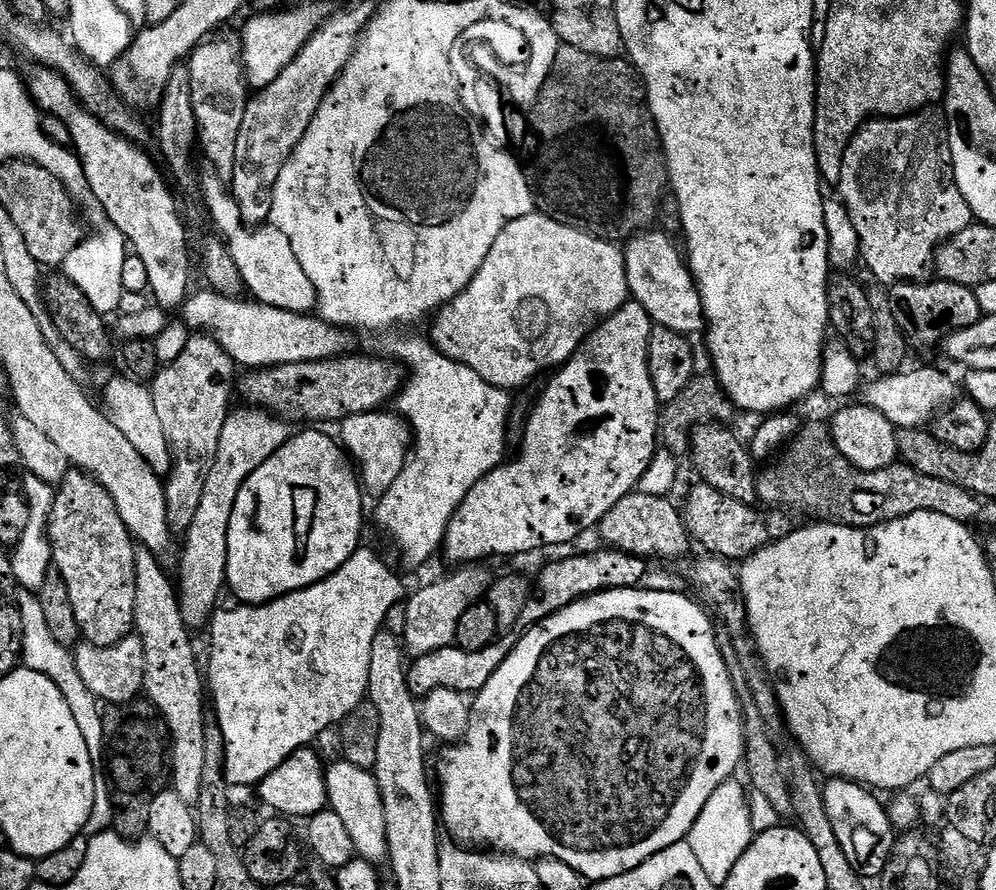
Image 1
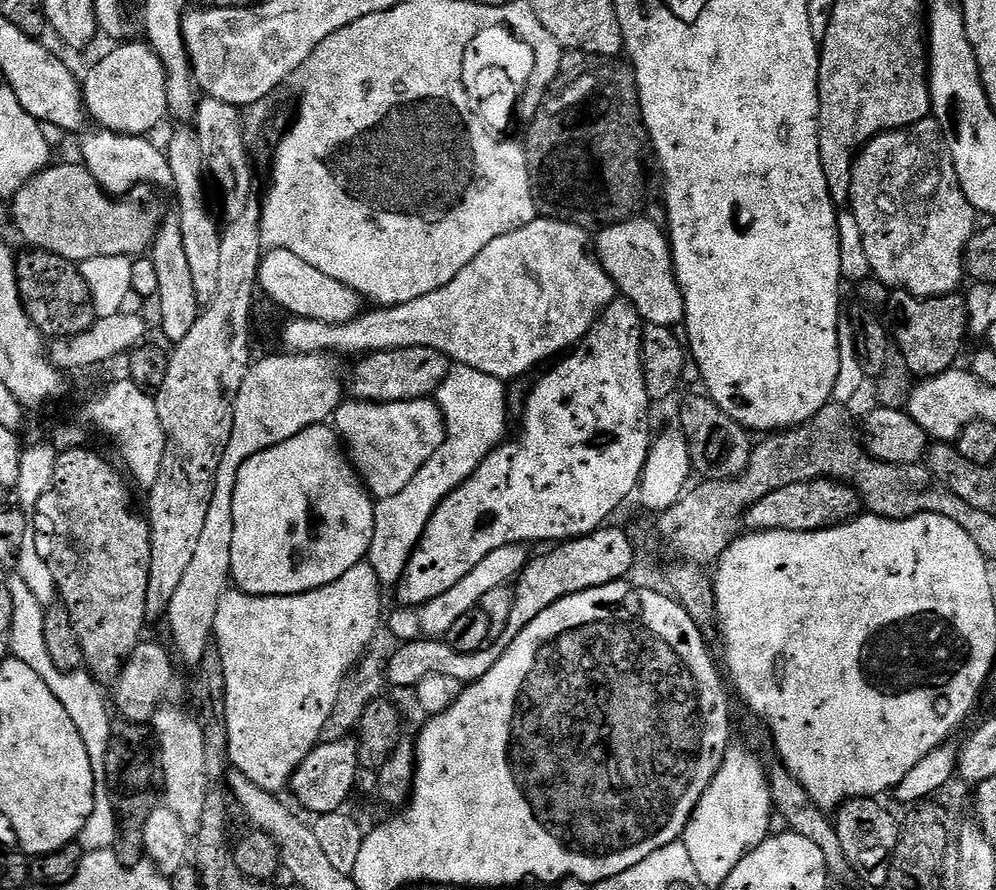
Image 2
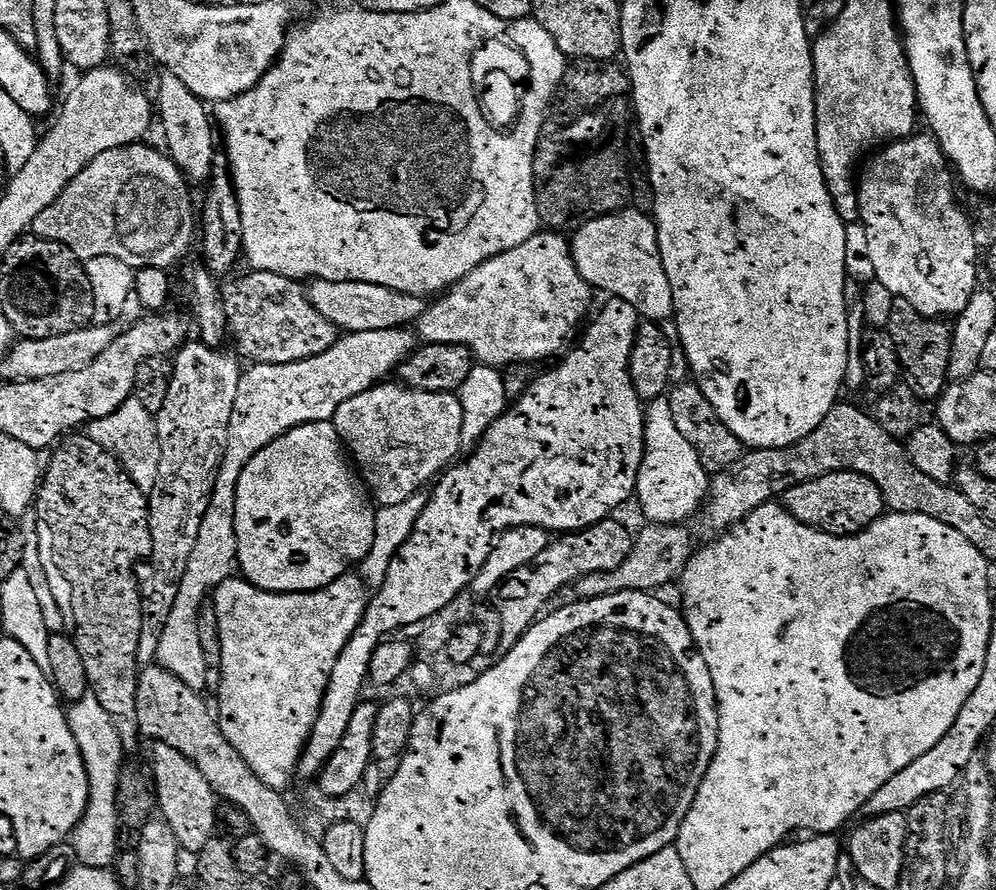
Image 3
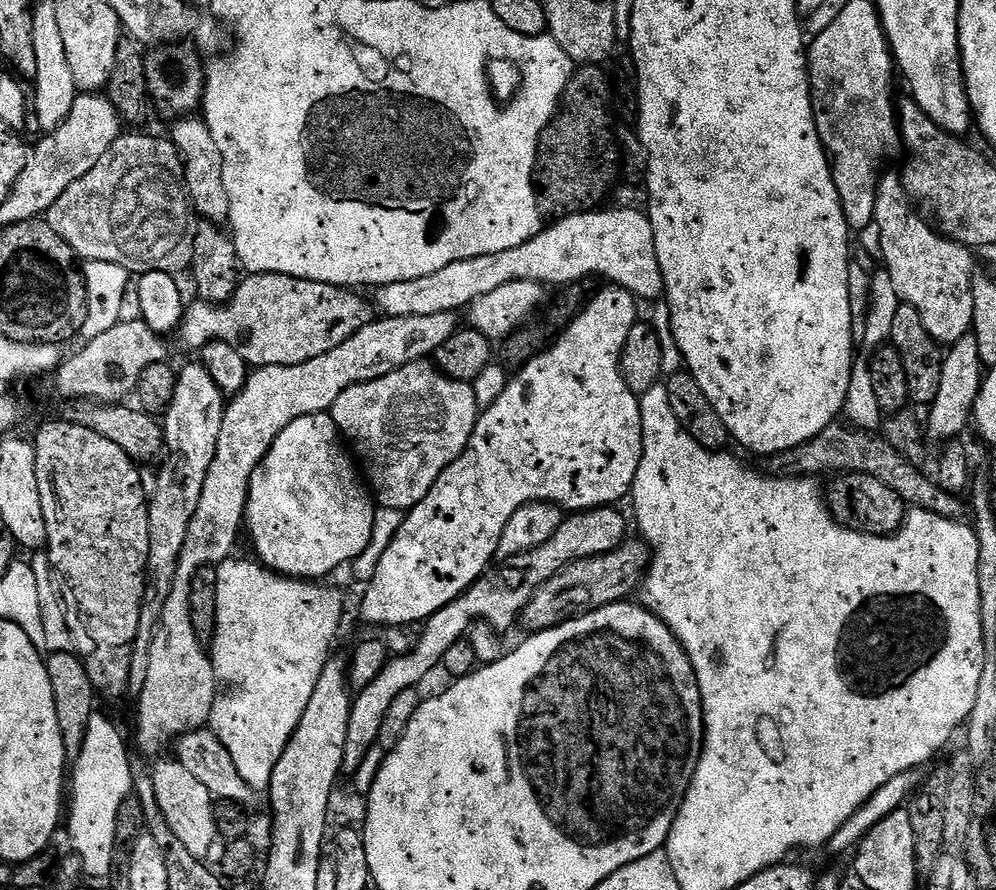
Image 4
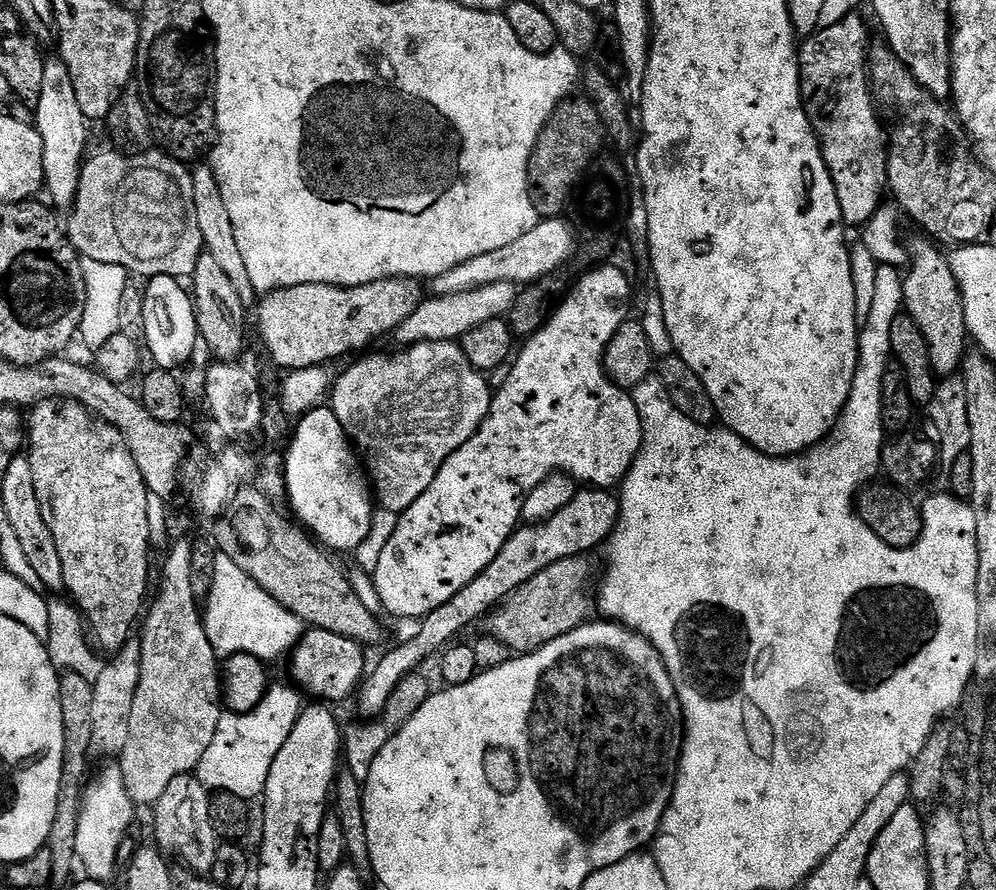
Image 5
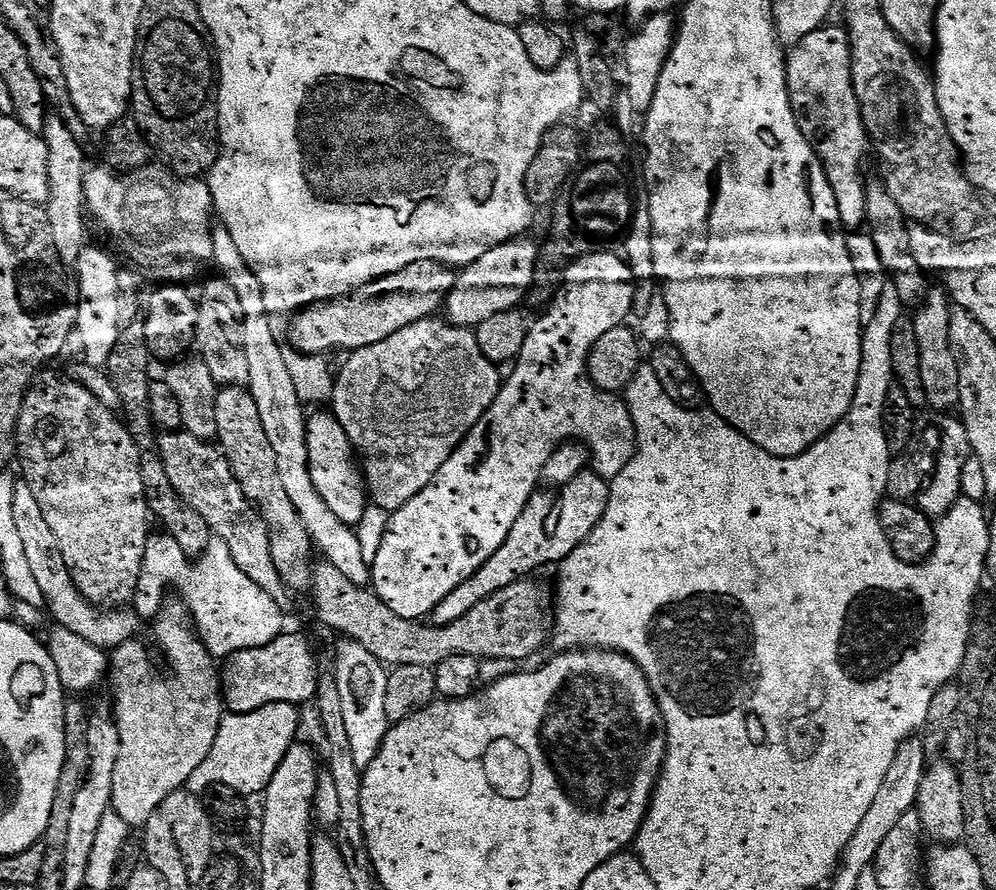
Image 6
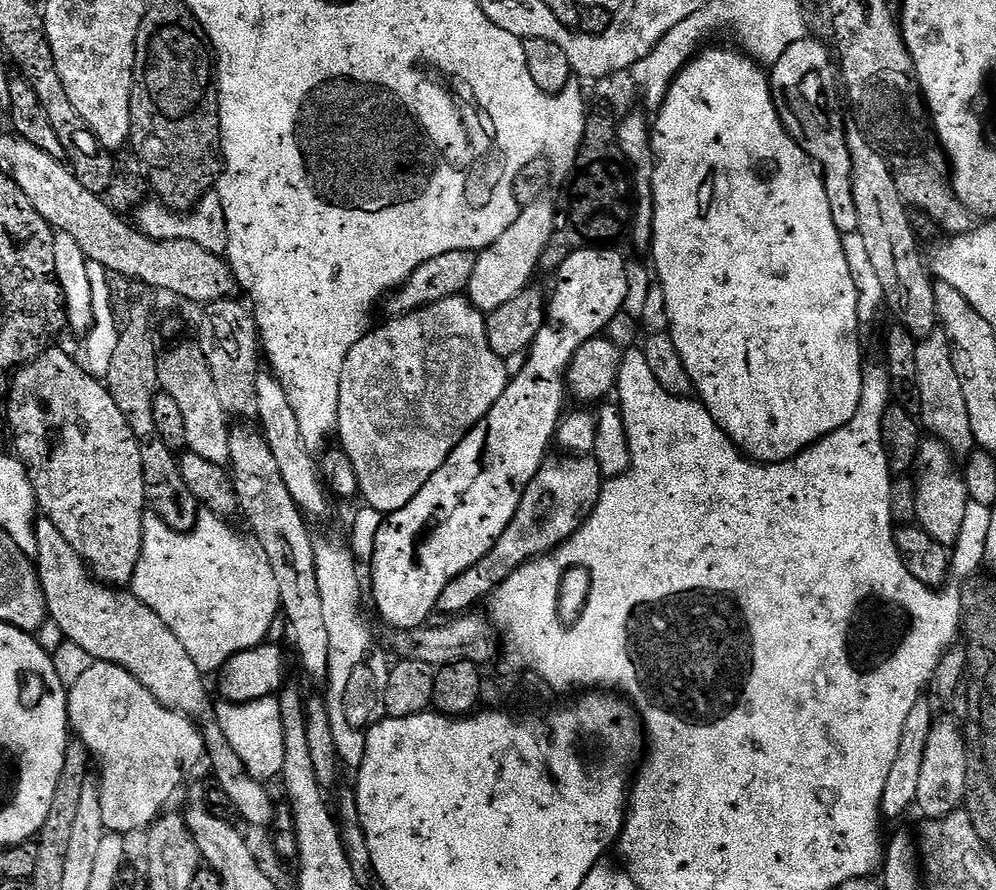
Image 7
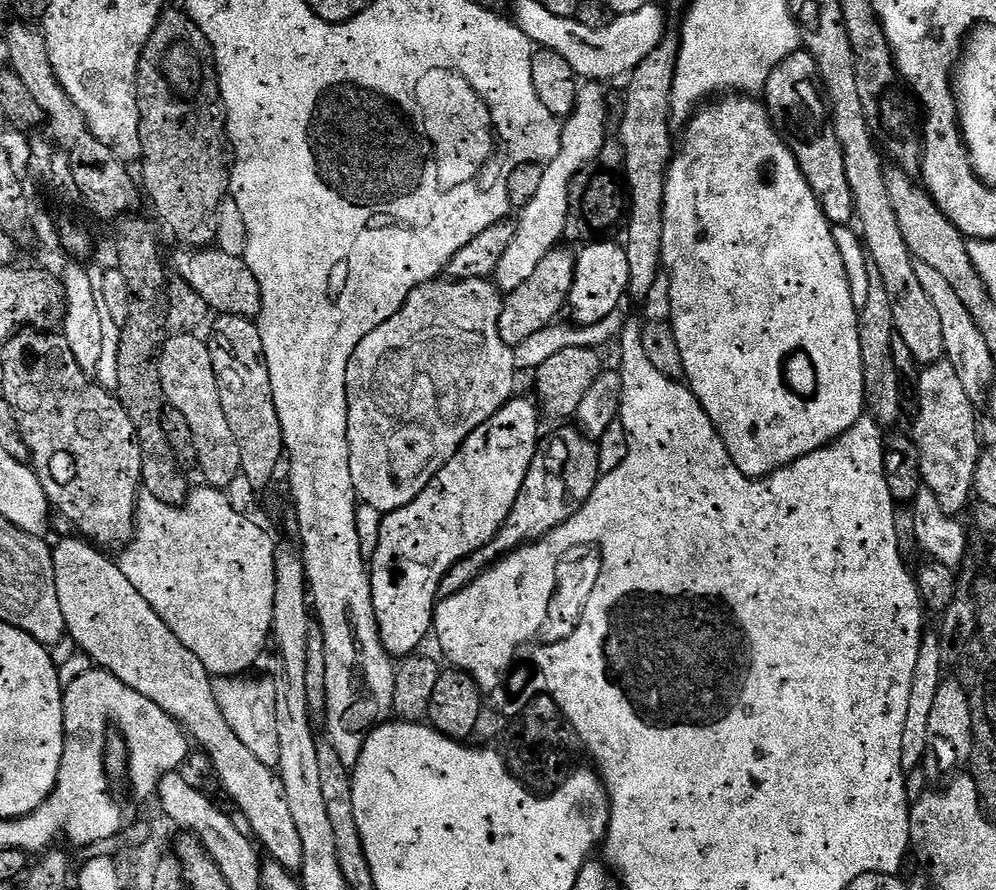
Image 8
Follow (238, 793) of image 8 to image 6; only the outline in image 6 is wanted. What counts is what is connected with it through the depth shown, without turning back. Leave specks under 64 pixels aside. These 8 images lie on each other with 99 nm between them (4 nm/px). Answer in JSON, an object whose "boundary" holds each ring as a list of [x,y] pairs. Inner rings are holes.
{"boundary":[[[23,482],[17,483],[14,490],[14,522],[18,534],[22,537],[22,547],[26,550],[26,558],[30,562],[32,573],[38,586],[42,589],[44,608],[56,619],[55,623],[66,630],[74,630],[74,634],[86,638],[86,642],[94,642],[94,646],[111,650],[127,640],[137,639],[141,617],[132,610],[105,610],[84,597],[74,586],[74,578],[70,578],[70,570],[62,558],[62,550],[58,550],[58,538],[54,538],[54,530],[46,526],[46,518],[42,518],[42,506],[38,498],[34,498],[34,490]]]}

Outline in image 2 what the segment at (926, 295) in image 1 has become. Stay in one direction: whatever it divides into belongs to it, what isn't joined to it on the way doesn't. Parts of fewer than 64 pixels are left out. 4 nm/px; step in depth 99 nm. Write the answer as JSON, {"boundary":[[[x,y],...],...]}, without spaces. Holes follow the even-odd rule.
{"boundary":[[[896,290],[888,297],[886,315],[892,319],[890,336],[894,341],[895,351],[906,358],[906,366],[910,366],[913,377],[926,381],[957,367],[959,360],[956,359],[964,348],[964,340],[969,339],[968,307],[963,295],[921,298]]]}

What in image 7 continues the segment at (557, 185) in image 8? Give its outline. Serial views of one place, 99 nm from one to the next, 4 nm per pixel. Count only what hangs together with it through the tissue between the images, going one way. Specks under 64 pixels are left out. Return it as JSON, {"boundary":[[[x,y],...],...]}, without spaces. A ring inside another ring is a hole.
{"boundary":[[[544,203],[523,205],[514,226],[510,226],[510,230],[506,230],[506,234],[502,234],[498,242],[494,242],[476,256],[474,274],[470,274],[466,295],[479,312],[487,314],[498,310],[498,306],[506,306],[510,298],[514,298],[533,283],[532,275],[552,240],[556,220],[558,224],[557,213],[555,216],[551,206]]]}

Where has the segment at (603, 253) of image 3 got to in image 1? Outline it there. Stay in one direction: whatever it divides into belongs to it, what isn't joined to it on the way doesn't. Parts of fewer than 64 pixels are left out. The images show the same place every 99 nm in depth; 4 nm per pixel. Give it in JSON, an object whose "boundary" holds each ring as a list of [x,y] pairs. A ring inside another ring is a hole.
{"boundary":[[[649,230],[632,237],[627,241],[623,249],[624,261],[626,262],[626,278],[628,279],[628,290],[631,299],[638,301],[650,314],[653,325],[669,328],[675,332],[681,332],[683,336],[695,337],[695,332],[703,333],[706,328],[704,319],[704,307],[700,298],[700,291],[696,288],[691,271],[686,263],[685,257],[676,249],[677,242],[671,235],[661,230]]]}

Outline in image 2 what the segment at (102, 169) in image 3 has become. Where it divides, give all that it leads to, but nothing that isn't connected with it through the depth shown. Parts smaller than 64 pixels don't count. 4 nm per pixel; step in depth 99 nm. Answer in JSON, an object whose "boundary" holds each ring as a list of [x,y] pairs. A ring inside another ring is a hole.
{"boundary":[[[83,163],[55,164],[25,179],[21,183],[24,185],[17,190],[16,197],[12,200],[12,220],[16,223],[21,238],[28,243],[29,249],[58,254],[73,262],[107,256],[140,258],[151,249],[165,219],[155,187],[138,184],[128,195],[113,198],[101,188],[94,174],[90,174],[90,170],[85,168]]]}

